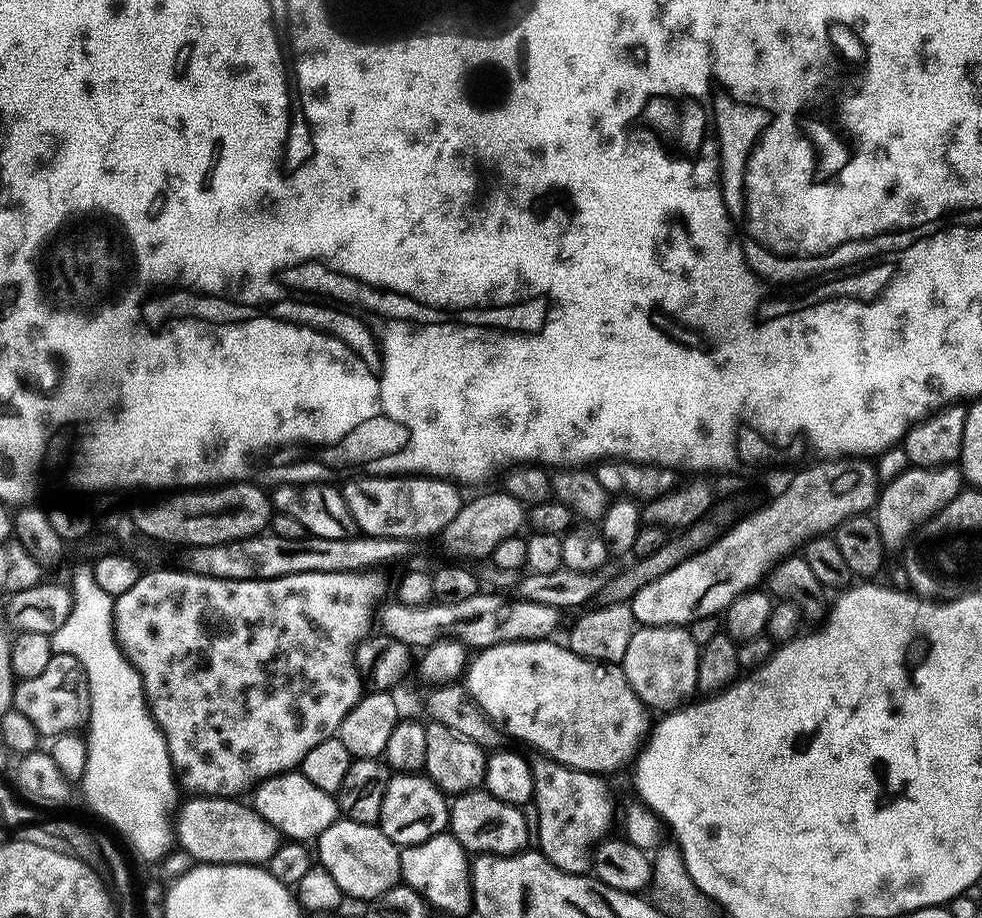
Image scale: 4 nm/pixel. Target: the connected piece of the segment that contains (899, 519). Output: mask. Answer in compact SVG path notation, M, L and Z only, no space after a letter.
M943 464L937 468L910 466L902 474L887 481L879 489L874 507L874 519L878 526L878 534L882 534L885 549L899 549L921 524L930 517L937 516L950 502L954 502L954 498L958 498L958 494L965 491L965 488L964 474L956 464Z

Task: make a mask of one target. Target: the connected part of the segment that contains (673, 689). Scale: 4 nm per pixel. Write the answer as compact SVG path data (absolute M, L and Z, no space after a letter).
M667 624L666 626L647 626L637 627L630 638L630 646L626 646L626 654L622 661L622 667L634 694L649 709L664 708L660 710L675 710L689 699L691 692L697 691L698 682L698 662L700 661L701 645L690 638L687 627Z

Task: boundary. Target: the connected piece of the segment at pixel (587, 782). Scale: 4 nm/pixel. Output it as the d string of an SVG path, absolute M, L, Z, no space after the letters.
M540 754L531 761L534 778L534 803L538 810L535 843L538 851L558 870L584 874L590 868L590 849L605 839L612 828L612 796L595 772L568 768Z

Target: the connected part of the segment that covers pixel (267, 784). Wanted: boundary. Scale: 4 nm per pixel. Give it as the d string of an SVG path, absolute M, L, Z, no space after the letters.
M299 770L282 772L278 776L261 780L255 785L251 796L251 807L284 838L301 842L311 841L313 838L319 838L322 830L326 830L326 826L330 826L338 818L335 795L318 790L318 786L314 786L314 782L307 780Z

